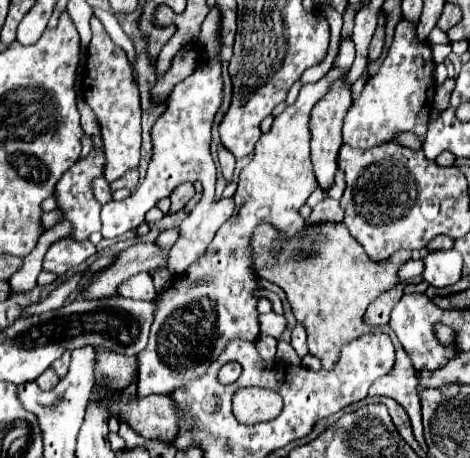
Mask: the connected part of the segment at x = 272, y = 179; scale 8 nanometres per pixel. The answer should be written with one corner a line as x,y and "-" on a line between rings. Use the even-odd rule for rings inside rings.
342,41
338,67
328,71
328,75
318,83
302,85
298,101
286,107
284,113
276,117
270,131
258,139
252,161
240,171
238,191
234,193
234,213
216,231
206,253
186,271
190,279
210,275
212,281
200,287
190,287
190,281
174,279
170,289
160,293
160,305
152,323
150,341
146,349
138,353
138,397
152,393
170,395
180,385
186,385
188,379
200,377
200,373
208,369
212,359
222,353
224,345
232,337
240,337
244,341
258,339
258,299
254,297
254,289
258,289
258,277
252,269
254,263
250,255
250,235
254,227
264,221
272,223
282,237
300,233
300,207
318,187
308,157
308,113
312,111
312,105
324,97
324,89
328,89
336,77
348,73
352,63
354,43

